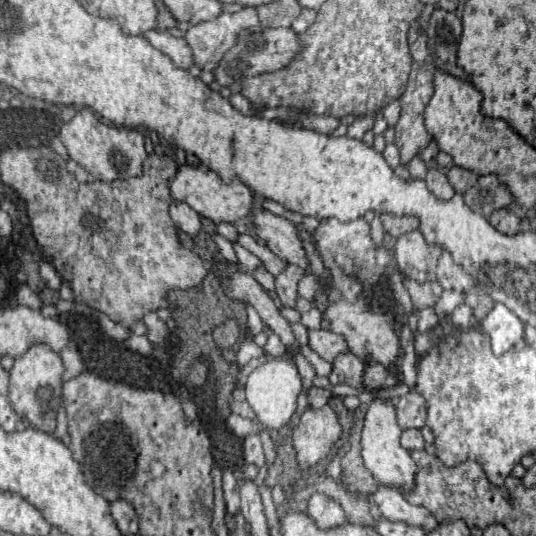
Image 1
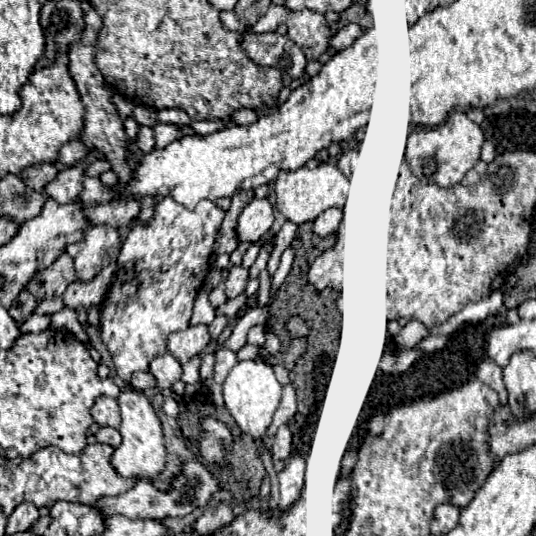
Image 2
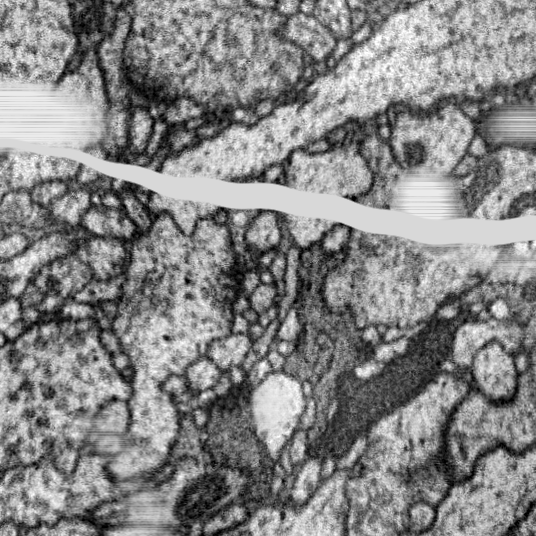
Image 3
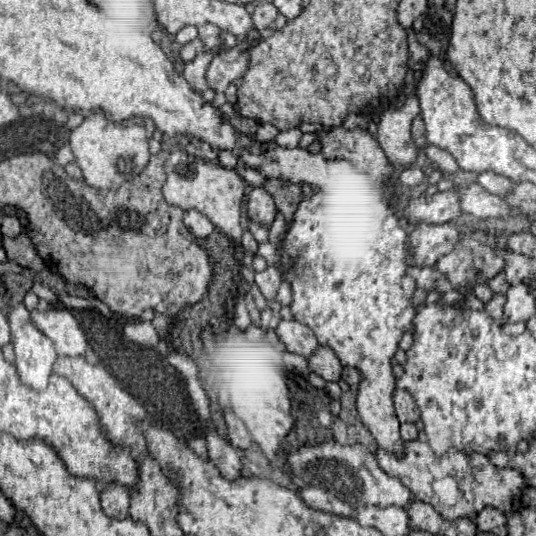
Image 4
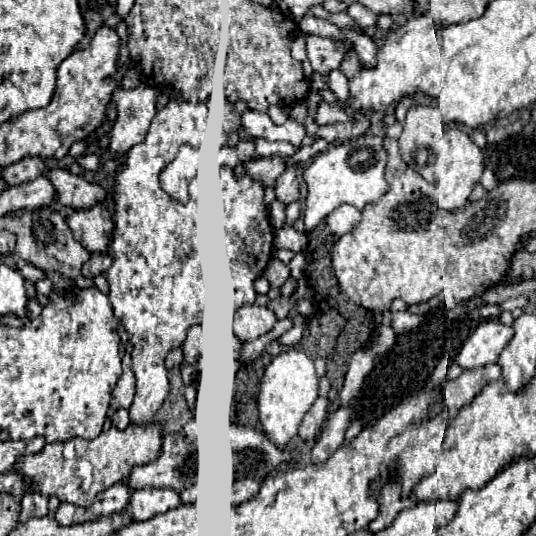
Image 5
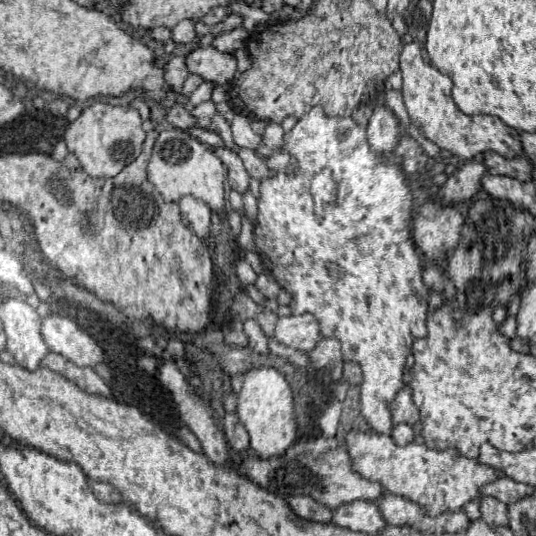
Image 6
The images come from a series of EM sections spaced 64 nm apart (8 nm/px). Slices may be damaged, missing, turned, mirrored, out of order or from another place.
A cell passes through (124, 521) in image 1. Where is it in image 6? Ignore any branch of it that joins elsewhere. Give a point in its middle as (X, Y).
(105, 491)

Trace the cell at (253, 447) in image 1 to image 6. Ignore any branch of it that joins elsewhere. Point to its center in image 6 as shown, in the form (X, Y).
(236, 434)

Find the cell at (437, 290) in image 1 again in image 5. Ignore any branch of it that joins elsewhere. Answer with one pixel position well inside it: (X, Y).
(98, 264)

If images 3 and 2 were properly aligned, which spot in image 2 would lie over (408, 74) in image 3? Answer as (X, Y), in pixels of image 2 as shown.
(419, 89)

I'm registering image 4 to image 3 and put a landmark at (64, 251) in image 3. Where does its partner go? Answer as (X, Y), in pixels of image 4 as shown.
(469, 241)

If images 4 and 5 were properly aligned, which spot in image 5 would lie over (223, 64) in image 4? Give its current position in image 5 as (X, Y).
(316, 41)

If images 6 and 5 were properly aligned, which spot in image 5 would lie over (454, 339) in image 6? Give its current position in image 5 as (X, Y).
(83, 312)

